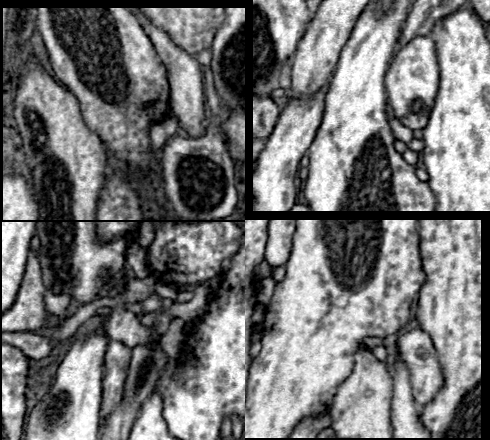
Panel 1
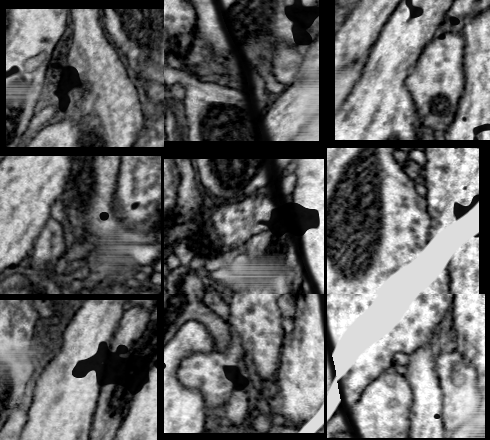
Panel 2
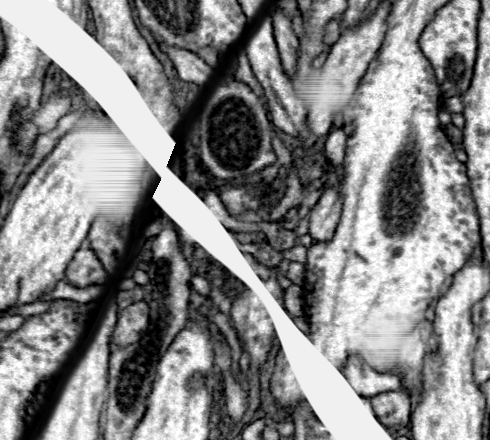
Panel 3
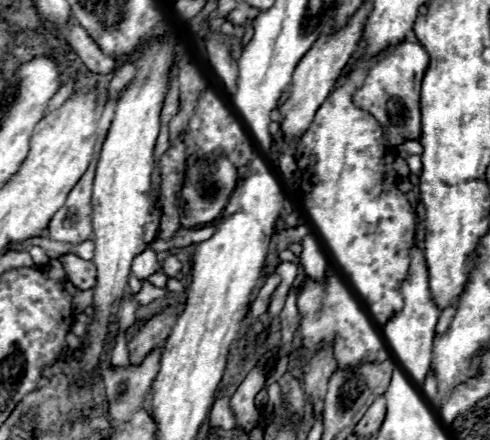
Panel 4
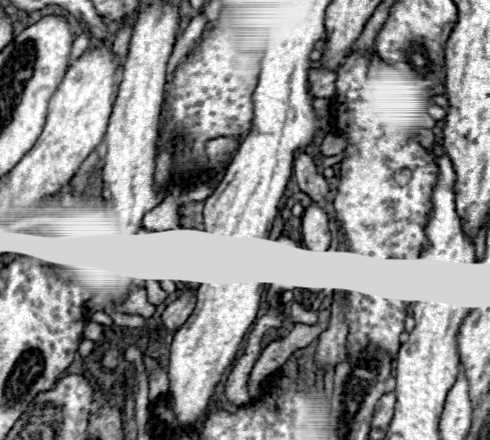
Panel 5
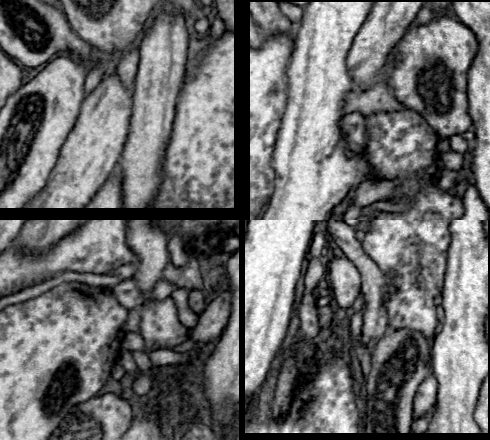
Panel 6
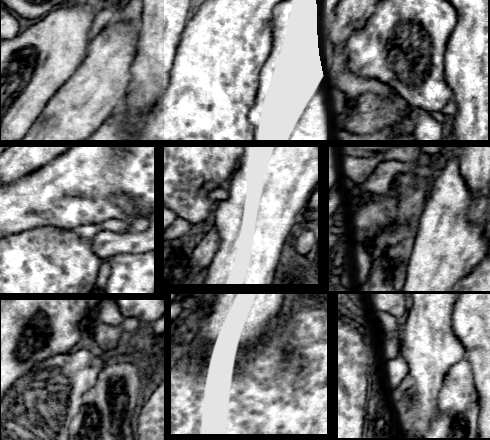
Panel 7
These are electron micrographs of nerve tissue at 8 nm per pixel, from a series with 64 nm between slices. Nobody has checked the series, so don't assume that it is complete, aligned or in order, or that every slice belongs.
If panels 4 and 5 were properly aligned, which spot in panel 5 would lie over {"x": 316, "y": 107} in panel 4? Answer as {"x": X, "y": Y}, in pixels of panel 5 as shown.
{"x": 345, "y": 53}

